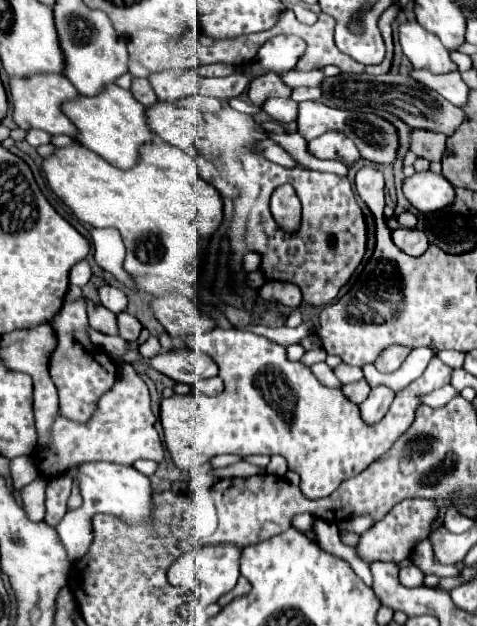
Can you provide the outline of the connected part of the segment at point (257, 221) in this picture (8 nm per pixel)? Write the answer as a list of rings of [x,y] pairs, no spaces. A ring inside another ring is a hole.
[[[244,152],[244,170],[248,176],[260,182],[262,192],[250,210],[246,222],[246,244],[250,250],[262,254],[260,268],[266,272],[266,280],[294,282],[300,286],[304,300],[310,304],[328,304],[337,297],[339,290],[352,278],[358,264],[366,254],[368,226],[364,212],[360,210],[348,178],[336,174],[322,174],[308,168],[286,168],[264,160],[262,156]],[[280,184],[292,184],[302,202],[302,224],[294,234],[284,232],[270,214],[268,196]],[[328,236],[336,236],[336,244],[328,244]]]

